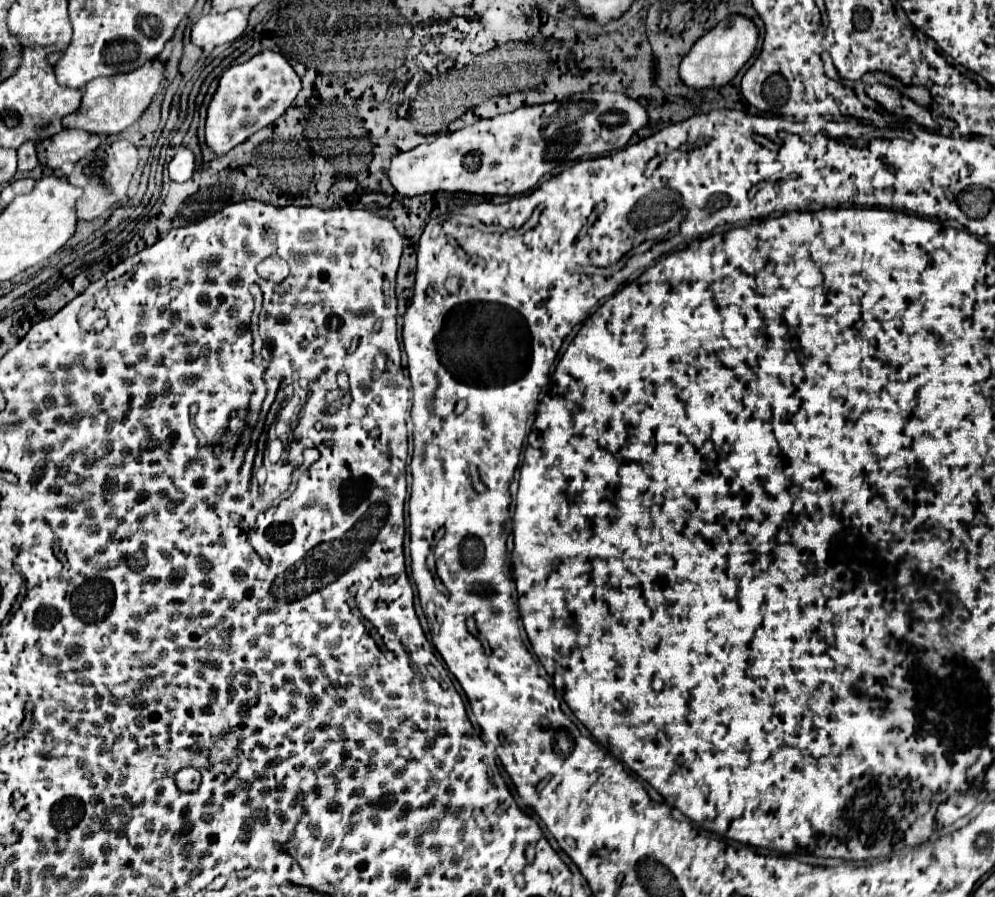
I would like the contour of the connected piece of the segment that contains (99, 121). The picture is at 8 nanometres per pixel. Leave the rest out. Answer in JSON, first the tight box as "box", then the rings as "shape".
{"box":[61,60,163,136],"shape":[[[147,60],[139,70],[123,74],[123,76],[111,76],[111,78],[99,78],[91,80],[83,92],[83,100],[77,112],[65,116],[61,120],[63,130],[83,130],[97,136],[115,136],[127,126],[131,126],[143,110],[149,106],[151,98],[159,90],[159,82],[163,78],[163,64],[155,60]]]}

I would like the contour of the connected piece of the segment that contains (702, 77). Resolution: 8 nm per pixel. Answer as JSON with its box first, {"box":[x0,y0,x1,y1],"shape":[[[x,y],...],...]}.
{"box":[679,14,759,88],"shape":[[[743,14],[727,16],[693,44],[693,48],[681,62],[681,70],[679,70],[681,80],[691,88],[711,88],[711,86],[727,84],[739,72],[739,68],[751,58],[757,40],[759,40],[759,28],[751,18]]]}

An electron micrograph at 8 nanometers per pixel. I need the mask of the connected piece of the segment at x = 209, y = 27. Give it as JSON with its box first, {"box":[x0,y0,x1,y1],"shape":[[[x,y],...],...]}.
{"box":[191,10,247,48],"shape":[[[231,10],[225,14],[201,16],[191,28],[191,42],[199,48],[229,44],[243,34],[247,28],[247,16],[241,10]]]}

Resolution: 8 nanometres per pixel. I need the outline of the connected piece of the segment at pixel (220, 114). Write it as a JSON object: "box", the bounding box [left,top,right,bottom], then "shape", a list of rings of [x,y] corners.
{"box":[205,50,301,156],"shape":[[[261,50],[243,64],[229,66],[219,78],[217,92],[213,94],[207,120],[205,120],[205,144],[217,156],[227,154],[237,144],[245,142],[257,130],[277,120],[293,102],[301,90],[301,80],[281,52]]]}

